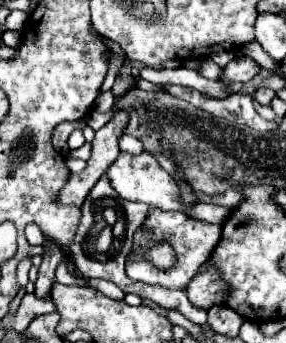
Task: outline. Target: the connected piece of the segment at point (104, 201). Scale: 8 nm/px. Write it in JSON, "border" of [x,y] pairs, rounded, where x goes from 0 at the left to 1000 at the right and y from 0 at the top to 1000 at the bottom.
{"border":[[[353,513],[346,531],[325,542],[325,554],[311,560],[311,571],[290,589],[290,641],[276,653],[276,676],[241,723],[262,776],[290,793],[290,805],[311,810],[360,810],[381,816],[395,828],[409,828],[430,851],[472,851],[486,857],[500,875],[535,875],[542,886],[570,892],[570,898],[619,898],[654,933],[682,939],[682,945],[724,945],[724,904],[710,898],[682,898],[647,845],[577,845],[577,840],[542,840],[500,822],[465,822],[444,799],[437,799],[437,752],[465,717],[465,682],[479,676],[479,665],[500,653],[500,641],[514,636],[521,601],[500,589],[458,589],[423,577],[388,542],[374,513]]]}

